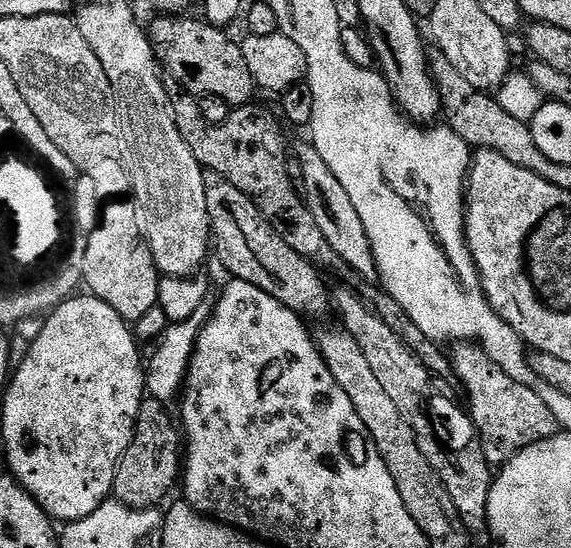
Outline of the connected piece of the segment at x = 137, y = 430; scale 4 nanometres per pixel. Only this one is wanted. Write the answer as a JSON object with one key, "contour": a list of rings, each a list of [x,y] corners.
{"contour":[[[153,400],[143,401],[138,413],[138,424],[134,427],[134,439],[130,441],[130,447],[124,452],[124,456],[118,462],[116,476],[114,477],[113,497],[133,510],[152,510],[161,507],[162,501],[170,494],[174,481],[179,481],[180,467],[184,458],[180,453],[180,430],[170,419],[169,409],[165,405]]]}

